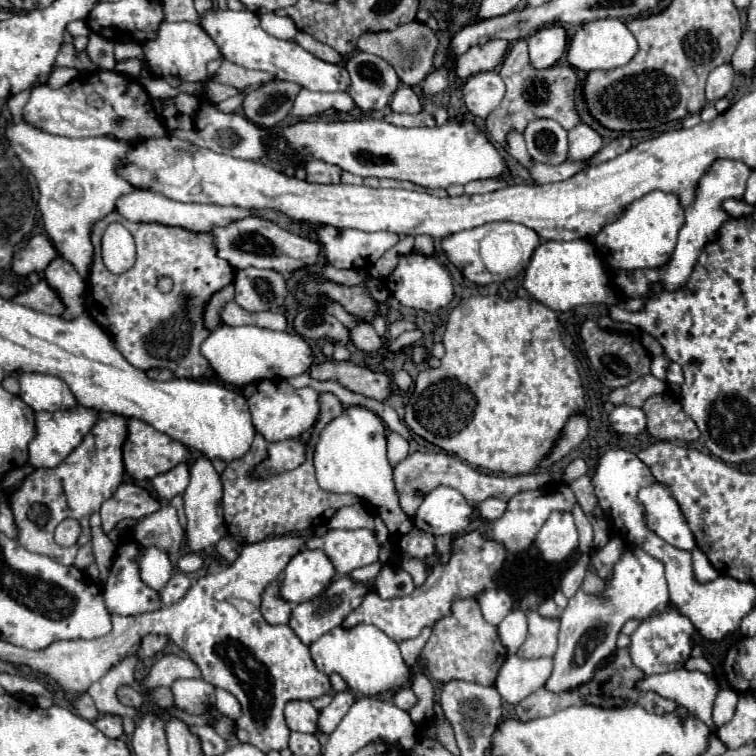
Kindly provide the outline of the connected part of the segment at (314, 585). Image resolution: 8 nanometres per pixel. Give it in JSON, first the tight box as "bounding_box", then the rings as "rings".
{"bounding_box":[281,550,335,602],"rings":[[[301,550],[291,558],[281,576],[281,598],[307,602],[319,596],[333,580],[335,568],[323,550]]]}

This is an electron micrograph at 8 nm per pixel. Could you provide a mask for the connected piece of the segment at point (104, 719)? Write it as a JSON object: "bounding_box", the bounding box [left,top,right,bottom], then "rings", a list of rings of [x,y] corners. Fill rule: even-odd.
{"bounding_box":[95,714,123,738],"rings":[[[113,714],[99,716],[99,718],[95,720],[95,726],[97,726],[99,730],[103,730],[103,734],[107,734],[109,738],[121,738],[121,736],[123,736],[121,716],[113,716]]]}

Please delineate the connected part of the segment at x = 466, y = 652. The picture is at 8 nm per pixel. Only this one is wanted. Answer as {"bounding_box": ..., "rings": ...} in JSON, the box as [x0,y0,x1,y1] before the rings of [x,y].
{"bounding_box":[421,600,505,686],"rings":[[[459,600],[453,604],[453,614],[433,626],[431,638],[423,646],[421,654],[425,660],[425,670],[437,682],[445,684],[451,680],[465,680],[491,686],[499,666],[505,660],[505,646],[499,642],[497,628],[485,622],[479,604],[475,600]]]}

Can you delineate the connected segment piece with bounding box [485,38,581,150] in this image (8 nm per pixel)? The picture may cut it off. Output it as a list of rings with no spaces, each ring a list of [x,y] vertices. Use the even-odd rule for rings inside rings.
[[[519,38],[513,42],[509,54],[499,64],[499,76],[503,78],[507,92],[501,100],[501,104],[487,116],[485,128],[493,142],[497,142],[501,148],[507,150],[507,136],[511,132],[523,134],[527,124],[537,118],[551,118],[559,122],[565,130],[571,130],[575,124],[581,122],[581,116],[575,108],[575,88],[577,88],[577,74],[571,66],[549,66],[543,70],[537,70],[529,62],[527,52],[527,40]]]

